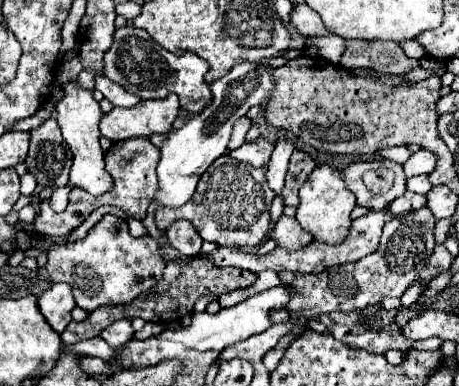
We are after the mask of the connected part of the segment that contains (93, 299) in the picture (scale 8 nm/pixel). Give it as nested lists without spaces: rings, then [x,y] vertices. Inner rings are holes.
[[[107,214],[87,232],[87,236],[83,240],[77,240],[67,246],[55,246],[47,256],[45,268],[53,282],[67,282],[73,288],[73,296],[75,296],[75,302],[79,308],[83,308],[85,312],[93,312],[105,304],[133,302],[141,292],[147,292],[151,286],[155,286],[159,282],[159,278],[163,276],[165,262],[161,260],[159,246],[151,236],[135,238],[129,234],[127,222],[123,222],[123,220],[119,222],[117,216]]]

